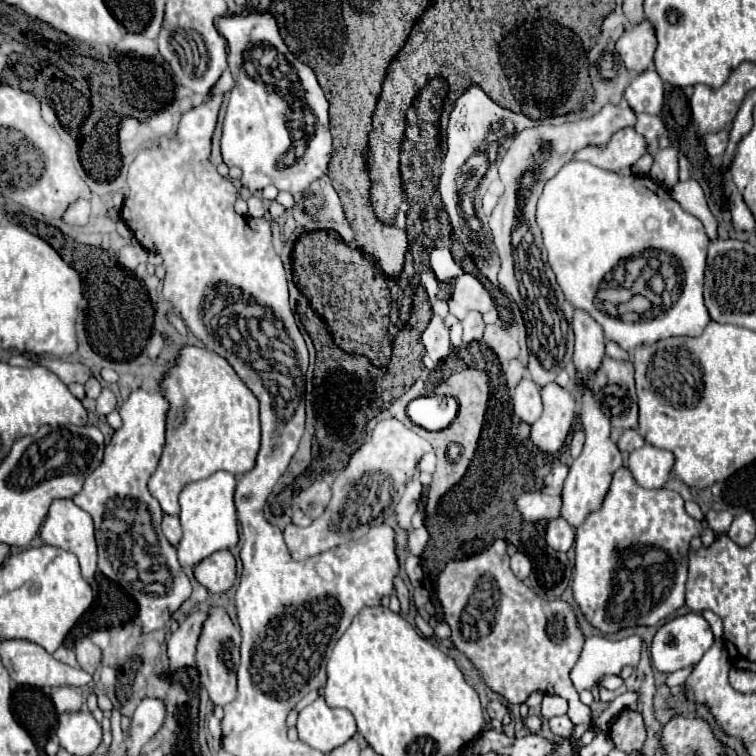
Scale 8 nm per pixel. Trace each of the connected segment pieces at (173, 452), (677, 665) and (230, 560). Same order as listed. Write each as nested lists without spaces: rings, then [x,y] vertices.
[[[195,345],[183,347],[173,373],[165,375],[163,391],[169,403],[181,405],[167,413],[167,443],[159,467],[149,479],[149,493],[161,503],[163,513],[179,515],[177,497],[187,483],[217,471],[243,475],[255,467],[261,445],[259,401],[223,357]]]
[[[687,613],[687,615],[681,615],[681,617],[667,621],[655,633],[653,643],[651,643],[651,661],[653,661],[653,667],[657,671],[673,673],[677,669],[683,669],[683,667],[697,663],[711,645],[713,645],[713,633],[711,633],[709,623],[699,613]]]
[[[217,551],[213,557],[201,561],[195,567],[195,577],[201,585],[205,585],[211,593],[225,593],[233,587],[237,575],[235,557],[229,551]]]

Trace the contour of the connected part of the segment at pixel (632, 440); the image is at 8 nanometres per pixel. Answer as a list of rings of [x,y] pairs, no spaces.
[[[629,429],[629,431],[623,431],[623,435],[619,437],[619,441],[617,441],[617,447],[621,449],[621,451],[635,451],[635,449],[639,449],[639,447],[643,447],[645,445],[645,441],[643,441],[643,437],[637,433],[637,431],[633,431],[633,429]]]

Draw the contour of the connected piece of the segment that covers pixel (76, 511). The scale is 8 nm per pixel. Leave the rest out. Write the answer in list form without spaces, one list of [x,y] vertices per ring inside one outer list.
[[[55,499],[49,507],[47,519],[45,519],[39,535],[41,535],[43,543],[67,549],[69,553],[77,555],[83,577],[91,586],[94,586],[94,576],[97,571],[97,545],[95,545],[95,537],[93,537],[93,519],[87,511],[77,507],[71,499]]]

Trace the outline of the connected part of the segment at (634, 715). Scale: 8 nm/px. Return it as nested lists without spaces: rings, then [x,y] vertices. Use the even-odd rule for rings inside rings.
[[[625,707],[613,721],[609,735],[615,743],[615,749],[623,753],[639,753],[647,741],[647,731],[641,713]]]

